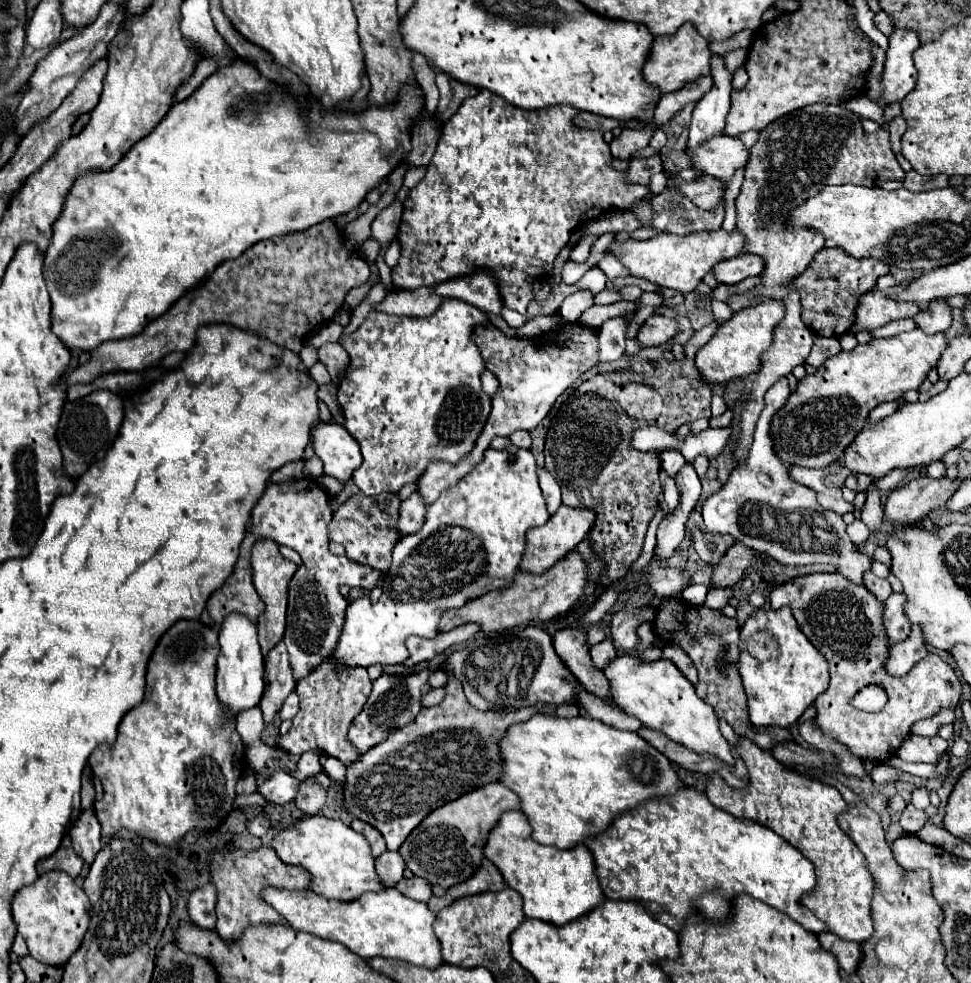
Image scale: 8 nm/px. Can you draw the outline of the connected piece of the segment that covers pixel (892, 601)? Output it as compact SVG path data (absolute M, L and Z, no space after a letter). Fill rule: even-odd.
M893 593L889 599L887 599L887 609L885 609L885 627L887 627L887 637L889 637L889 643L897 643L897 641L903 641L907 639L909 635L909 629L911 629L911 623L905 615L905 593Z

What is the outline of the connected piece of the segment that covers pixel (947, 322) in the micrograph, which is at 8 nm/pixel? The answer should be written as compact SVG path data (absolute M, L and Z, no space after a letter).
M939 299L939 301L931 301L929 309L925 313L921 311L913 319L925 333L939 333L939 331L947 331L951 327L953 309L945 299Z

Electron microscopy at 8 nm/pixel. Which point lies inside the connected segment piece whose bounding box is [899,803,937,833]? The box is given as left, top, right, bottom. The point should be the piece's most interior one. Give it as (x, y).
(912, 820)

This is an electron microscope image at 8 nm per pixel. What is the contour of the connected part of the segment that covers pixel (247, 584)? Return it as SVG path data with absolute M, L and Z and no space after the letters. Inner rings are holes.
M247 533L243 543L241 543L241 555L239 561L231 573L231 577L223 583L221 589L217 589L209 601L207 601L207 611L215 621L215 627L221 625L223 617L227 613L245 613L253 621L257 621L257 615L265 609L261 603L261 597L257 595L253 581L251 581L251 549L255 545L257 537Z

